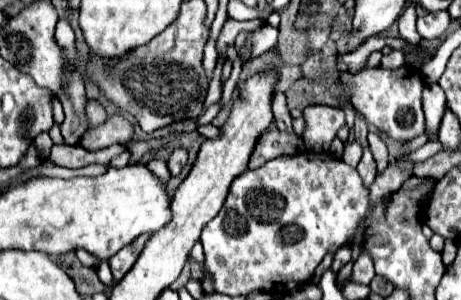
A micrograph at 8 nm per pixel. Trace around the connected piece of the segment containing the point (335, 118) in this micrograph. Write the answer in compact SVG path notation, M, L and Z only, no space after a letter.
M312 104L304 108L304 120L306 120L306 130L302 140L306 150L328 152L336 132L346 124L346 114L342 108Z

